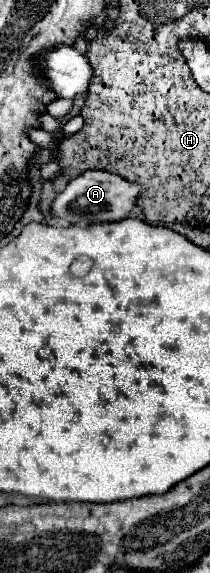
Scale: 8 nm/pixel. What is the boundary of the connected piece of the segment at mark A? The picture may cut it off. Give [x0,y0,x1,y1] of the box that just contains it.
[51,170,141,224]

